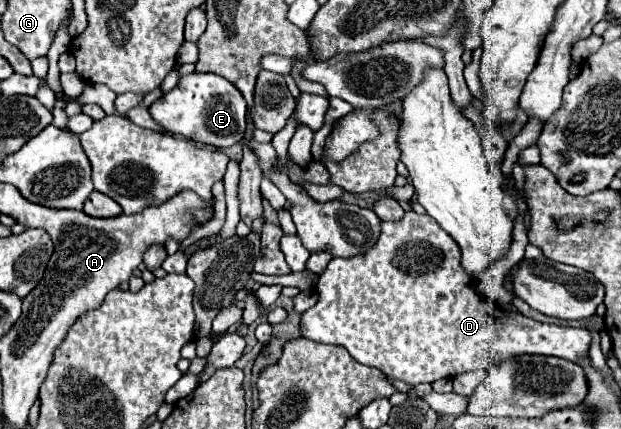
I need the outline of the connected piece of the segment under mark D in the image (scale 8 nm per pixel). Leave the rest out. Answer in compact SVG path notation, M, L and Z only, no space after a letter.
M409 210L397 222L381 222L381 236L371 250L349 258L331 258L315 286L319 300L313 308L301 314L299 330L313 342L341 344L357 362L379 368L389 378L407 384L431 384L439 378L455 378L463 372L481 368L487 370L491 364L501 364L523 354L557 356L571 362L589 358L589 330L543 324L523 316L521 312L495 307L494 303L477 294L473 284L469 284L459 260L461 252L455 240L427 214Z

